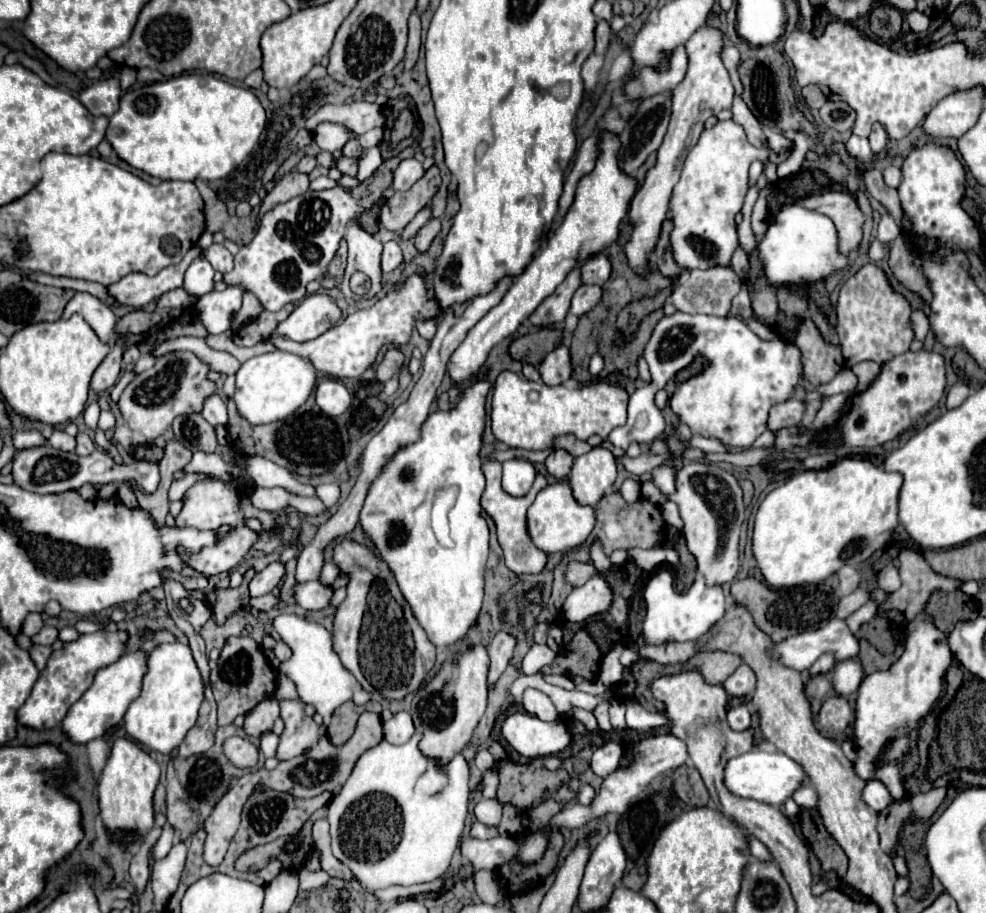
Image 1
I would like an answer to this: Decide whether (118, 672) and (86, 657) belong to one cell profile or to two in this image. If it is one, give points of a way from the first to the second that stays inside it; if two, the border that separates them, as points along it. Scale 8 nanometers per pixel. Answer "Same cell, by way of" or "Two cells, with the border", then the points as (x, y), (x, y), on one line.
Two cells, with the border (60, 726), (72, 704), (75, 704), (82, 697), (82, 694), (90, 688), (98, 670), (114, 664), (124, 654)

